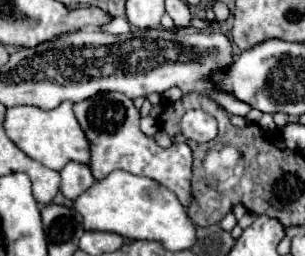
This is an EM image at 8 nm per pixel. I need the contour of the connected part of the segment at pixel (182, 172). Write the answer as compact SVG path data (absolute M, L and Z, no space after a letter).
M98 93L86 101L74 103L74 113L92 147L90 171L94 179L102 179L114 169L122 169L134 175L144 175L168 187L172 193L176 193L180 203L188 207L190 177L192 177L192 151L186 143L174 143L168 149L158 147L152 137L146 137L140 131L140 113L134 107L134 103L122 93Z

